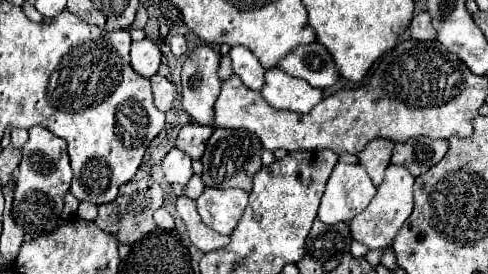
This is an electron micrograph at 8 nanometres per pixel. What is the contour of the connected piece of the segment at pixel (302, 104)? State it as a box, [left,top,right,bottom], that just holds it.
[259,68,323,114]

